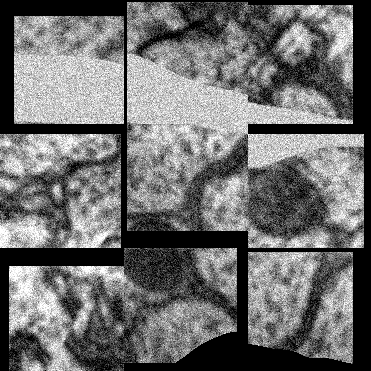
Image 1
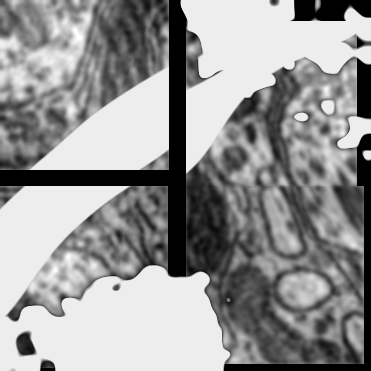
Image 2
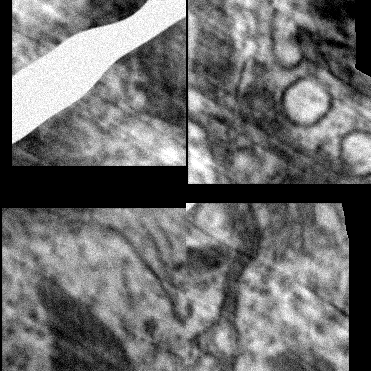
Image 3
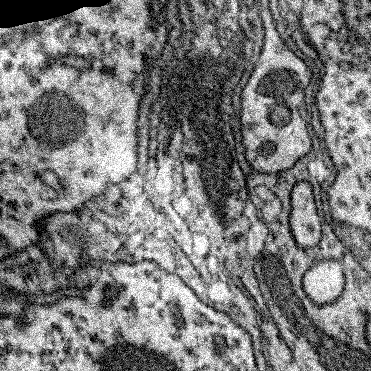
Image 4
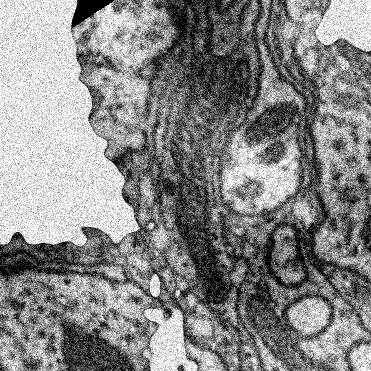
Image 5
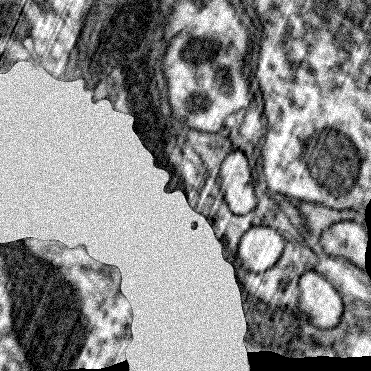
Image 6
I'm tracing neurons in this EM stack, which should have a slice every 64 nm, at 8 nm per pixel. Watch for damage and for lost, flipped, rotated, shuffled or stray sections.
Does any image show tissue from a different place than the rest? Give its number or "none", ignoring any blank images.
1

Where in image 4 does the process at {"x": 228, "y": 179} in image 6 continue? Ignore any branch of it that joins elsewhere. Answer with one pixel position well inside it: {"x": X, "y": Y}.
{"x": 305, "y": 225}

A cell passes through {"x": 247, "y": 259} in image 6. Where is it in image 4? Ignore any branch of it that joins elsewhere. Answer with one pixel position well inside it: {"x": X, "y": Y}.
{"x": 324, "y": 283}

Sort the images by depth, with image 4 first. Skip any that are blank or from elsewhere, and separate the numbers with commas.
4, 5, 3, 2, 6

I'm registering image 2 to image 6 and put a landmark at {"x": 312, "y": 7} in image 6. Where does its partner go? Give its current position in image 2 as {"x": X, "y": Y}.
{"x": 347, "y": 79}

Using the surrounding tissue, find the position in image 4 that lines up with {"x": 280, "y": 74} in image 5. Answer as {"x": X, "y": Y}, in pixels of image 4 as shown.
{"x": 279, "y": 44}

